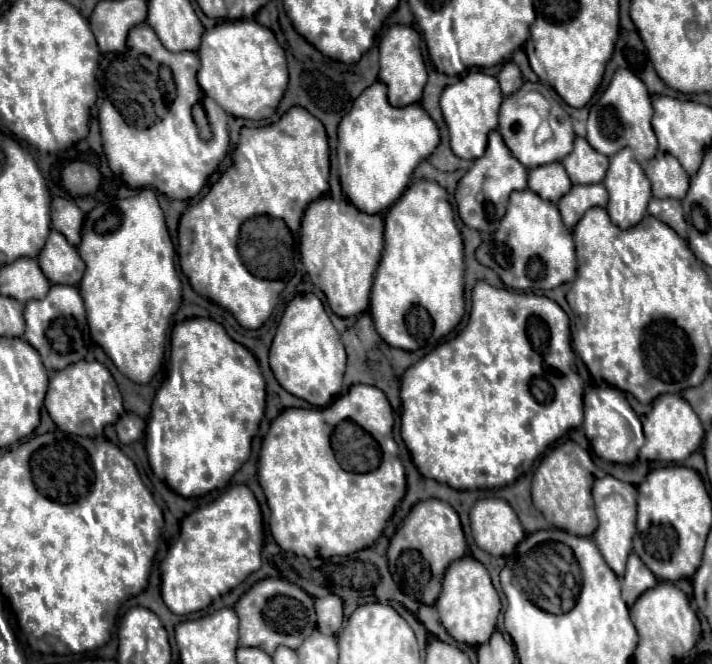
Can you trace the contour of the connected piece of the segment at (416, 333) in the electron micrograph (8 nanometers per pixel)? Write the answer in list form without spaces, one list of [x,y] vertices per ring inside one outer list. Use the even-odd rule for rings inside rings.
[[[416,181],[404,191],[396,205],[384,215],[384,251],[376,269],[370,295],[370,315],[378,335],[390,345],[406,351],[436,345],[464,315],[464,251],[462,237],[454,223],[448,193],[436,181]]]

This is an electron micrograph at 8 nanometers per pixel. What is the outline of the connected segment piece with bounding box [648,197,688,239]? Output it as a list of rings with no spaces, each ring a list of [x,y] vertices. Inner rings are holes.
[[[652,197],[648,203],[648,213],[654,215],[656,219],[660,219],[662,223],[670,225],[680,237],[688,237],[688,225],[684,223],[682,217],[682,205],[678,199],[656,199]]]

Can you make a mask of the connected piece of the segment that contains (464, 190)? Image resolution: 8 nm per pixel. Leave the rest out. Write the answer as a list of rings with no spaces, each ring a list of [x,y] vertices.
[[[492,131],[488,135],[486,153],[474,161],[474,165],[458,181],[456,187],[458,215],[464,221],[464,225],[480,233],[496,231],[500,219],[504,217],[510,193],[526,189],[526,179],[528,179],[528,169],[508,151],[508,147],[504,147],[504,139],[500,139],[500,133]]]

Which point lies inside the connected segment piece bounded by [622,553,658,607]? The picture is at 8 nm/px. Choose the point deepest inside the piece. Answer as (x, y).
(638, 579)

